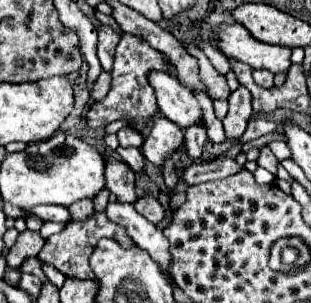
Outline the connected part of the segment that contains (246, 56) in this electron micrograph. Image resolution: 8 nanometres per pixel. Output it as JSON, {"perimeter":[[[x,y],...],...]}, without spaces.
{"perimeter":[[[219,24],[213,28],[215,38],[219,40],[219,52],[231,60],[249,64],[251,68],[267,68],[273,74],[287,72],[291,68],[291,48],[273,46],[257,42],[241,24]]]}

